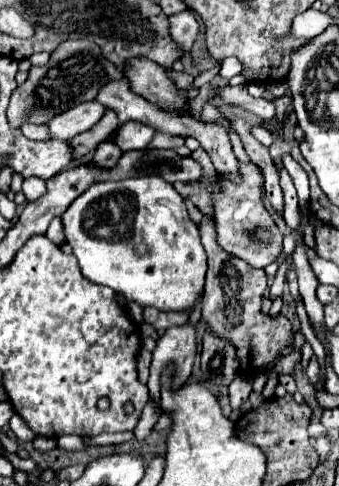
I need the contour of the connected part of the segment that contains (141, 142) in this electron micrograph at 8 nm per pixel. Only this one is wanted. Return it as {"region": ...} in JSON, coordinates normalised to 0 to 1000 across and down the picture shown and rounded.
{"region":[[[369,251],[339,267],[333,292],[357,305],[357,313],[428,309],[451,280],[457,280],[457,267],[445,259],[428,259],[416,251]]]}

